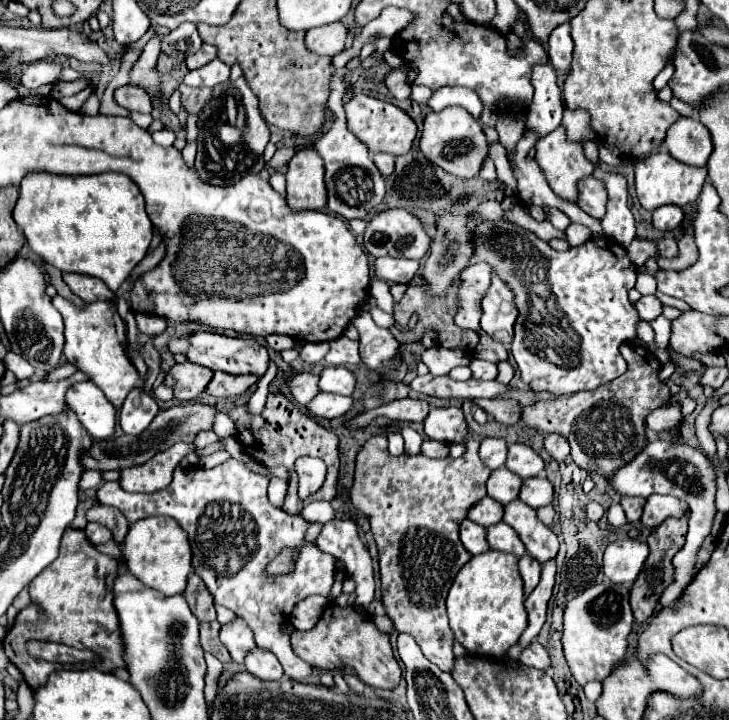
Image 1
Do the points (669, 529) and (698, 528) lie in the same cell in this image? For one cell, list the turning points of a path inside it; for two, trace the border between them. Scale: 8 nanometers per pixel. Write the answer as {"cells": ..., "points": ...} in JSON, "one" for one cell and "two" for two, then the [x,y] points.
{"cells":"two","points":[[661,607],[660,598],[675,582],[674,558],[686,543],[690,519],[689,511]]}

